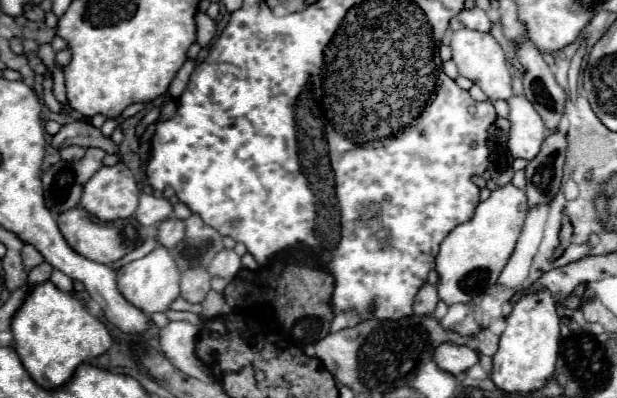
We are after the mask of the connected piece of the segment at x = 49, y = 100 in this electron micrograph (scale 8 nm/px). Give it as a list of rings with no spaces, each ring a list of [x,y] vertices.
[[[50,69],[44,73],[44,97],[42,97],[42,101],[44,101],[44,105],[46,105],[52,113],[60,113],[60,111],[62,111],[58,99],[56,99],[54,93],[52,93],[52,73],[50,73]]]

